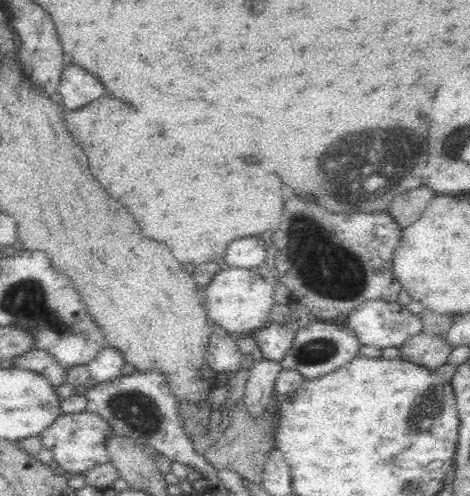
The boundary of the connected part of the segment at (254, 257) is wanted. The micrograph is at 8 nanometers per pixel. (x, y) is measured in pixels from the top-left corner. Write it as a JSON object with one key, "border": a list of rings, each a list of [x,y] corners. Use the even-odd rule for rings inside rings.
{"border":[[[244,237],[232,241],[226,249],[226,257],[222,257],[221,260],[231,267],[258,267],[267,259],[267,247],[268,241],[262,241],[260,237]]]}

